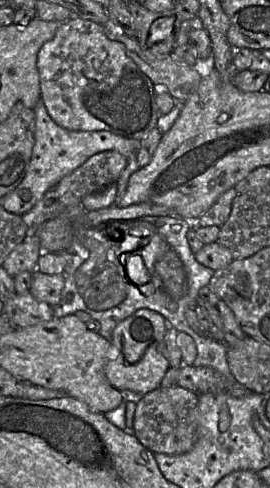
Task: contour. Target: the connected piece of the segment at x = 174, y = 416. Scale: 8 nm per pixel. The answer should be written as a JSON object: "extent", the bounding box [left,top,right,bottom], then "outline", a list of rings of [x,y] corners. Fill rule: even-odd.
{"extent":[133,385,198,455],"outline":[[[175,385],[157,388],[136,403],[133,431],[138,441],[152,453],[181,455],[192,449],[197,440],[198,396],[195,392]]]}

